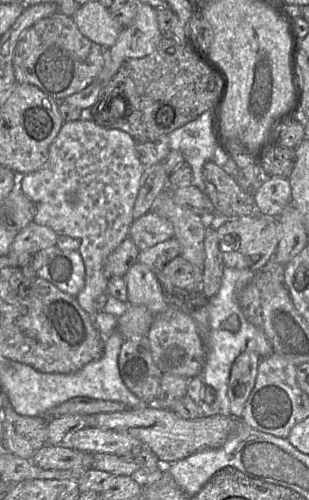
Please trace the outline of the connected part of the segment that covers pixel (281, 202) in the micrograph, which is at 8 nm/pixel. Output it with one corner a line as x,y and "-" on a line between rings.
269,177
260,185
253,198
261,214
278,218
292,200
290,181
288,178

